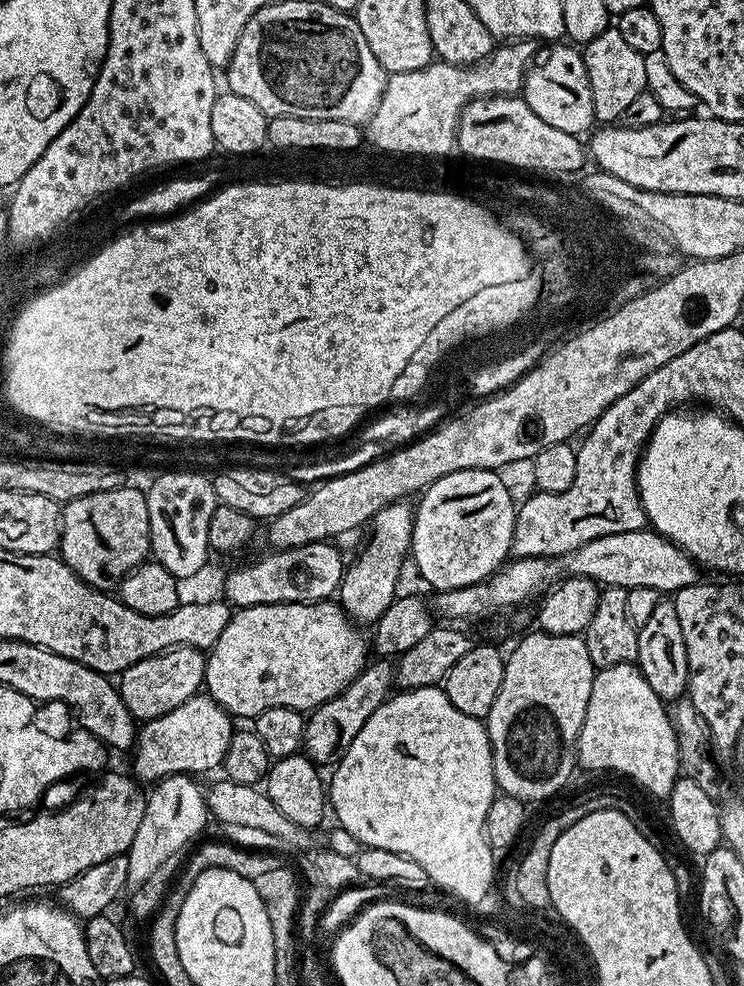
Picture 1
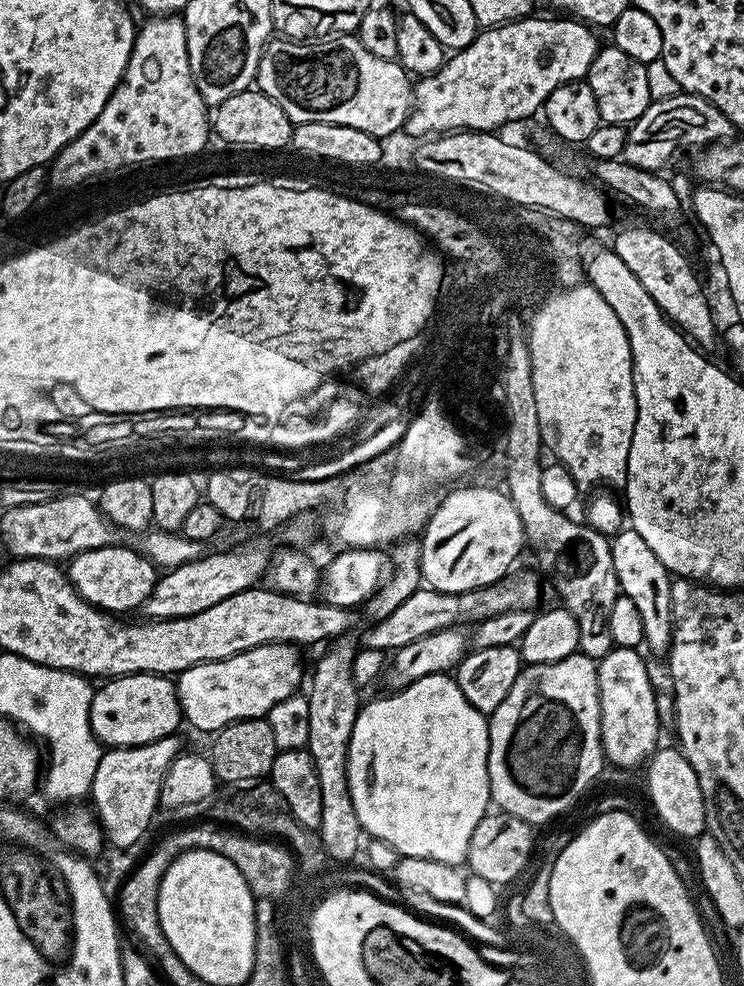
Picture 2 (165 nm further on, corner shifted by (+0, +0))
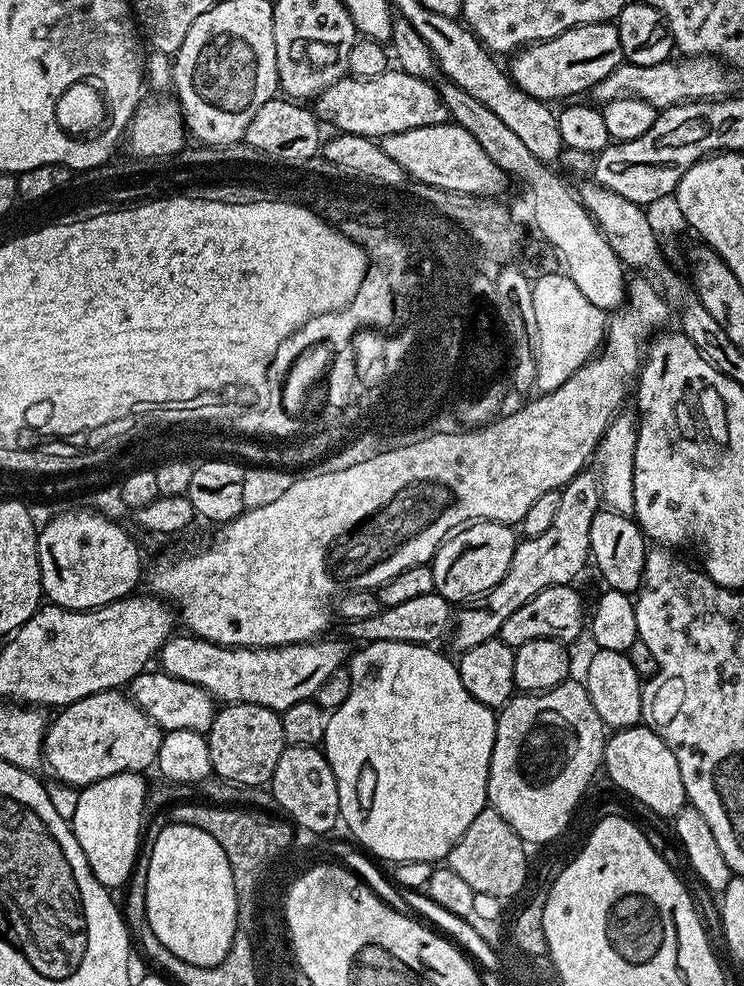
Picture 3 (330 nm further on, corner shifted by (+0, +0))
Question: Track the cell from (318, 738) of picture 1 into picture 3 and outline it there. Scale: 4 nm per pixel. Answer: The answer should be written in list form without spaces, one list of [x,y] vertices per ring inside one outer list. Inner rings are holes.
[[[585,470],[559,489],[560,505],[554,522],[546,526],[542,534],[519,541],[512,555],[512,565],[508,573],[483,597],[482,602],[472,602],[455,613],[451,639],[456,639],[457,649],[473,648],[478,642],[486,642],[499,637],[502,622],[514,614],[526,602],[530,602],[542,590],[555,584],[572,584],[575,576],[590,560],[590,522],[594,514],[601,511],[602,493],[600,484],[592,484],[595,471]]]

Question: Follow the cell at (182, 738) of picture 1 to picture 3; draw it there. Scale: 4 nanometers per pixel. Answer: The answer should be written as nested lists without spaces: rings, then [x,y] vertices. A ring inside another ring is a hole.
[[[123,772],[79,789],[78,806],[70,821],[72,833],[78,846],[82,846],[82,854],[86,854],[94,878],[109,890],[123,889],[138,864],[136,855],[142,847],[142,829],[146,824],[143,806],[149,785],[144,778],[138,772]]]

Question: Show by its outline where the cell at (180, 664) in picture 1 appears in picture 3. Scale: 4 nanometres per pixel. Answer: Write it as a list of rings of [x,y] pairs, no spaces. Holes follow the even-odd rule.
[[[123,691],[95,692],[57,712],[56,721],[47,725],[42,749],[43,767],[52,771],[53,781],[79,790],[114,774],[143,773],[155,765],[164,732]]]

